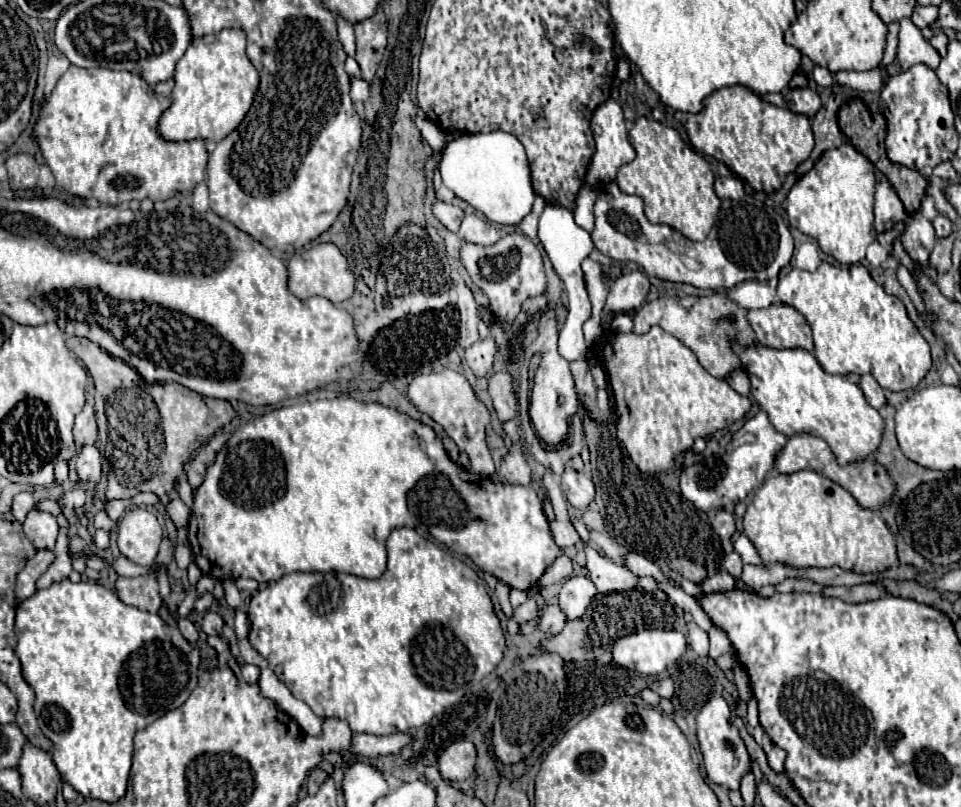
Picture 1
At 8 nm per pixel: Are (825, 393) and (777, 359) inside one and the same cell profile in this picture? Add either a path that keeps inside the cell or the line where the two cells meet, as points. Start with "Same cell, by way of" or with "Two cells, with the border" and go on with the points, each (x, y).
Same cell, by way of (787, 362)

